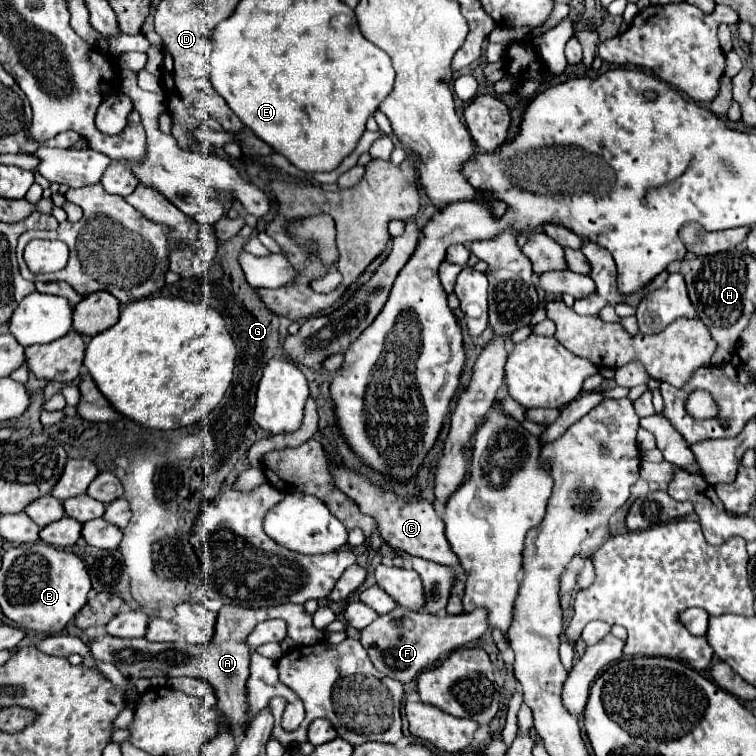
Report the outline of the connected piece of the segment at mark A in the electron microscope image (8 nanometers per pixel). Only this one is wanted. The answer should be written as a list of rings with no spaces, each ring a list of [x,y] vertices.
[[[288,603],[288,605],[274,605],[274,607],[260,607],[248,609],[240,605],[224,605],[218,611],[216,633],[208,647],[204,645],[190,645],[186,641],[176,643],[150,643],[146,639],[118,639],[112,635],[98,637],[90,643],[90,651],[96,659],[108,661],[116,665],[116,669],[128,679],[140,677],[200,677],[206,679],[216,693],[218,711],[224,713],[224,723],[232,733],[246,733],[248,729],[248,665],[250,665],[250,649],[246,645],[248,633],[254,629],[256,623],[266,619],[285,619],[288,623],[288,636],[297,645],[312,645],[324,639],[324,633],[312,624],[312,616],[306,612],[302,605]]]

